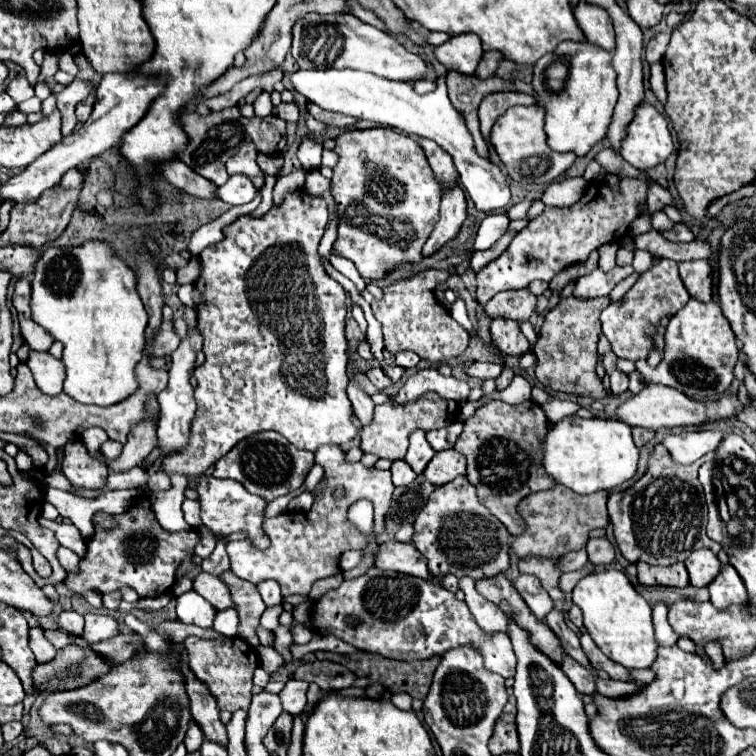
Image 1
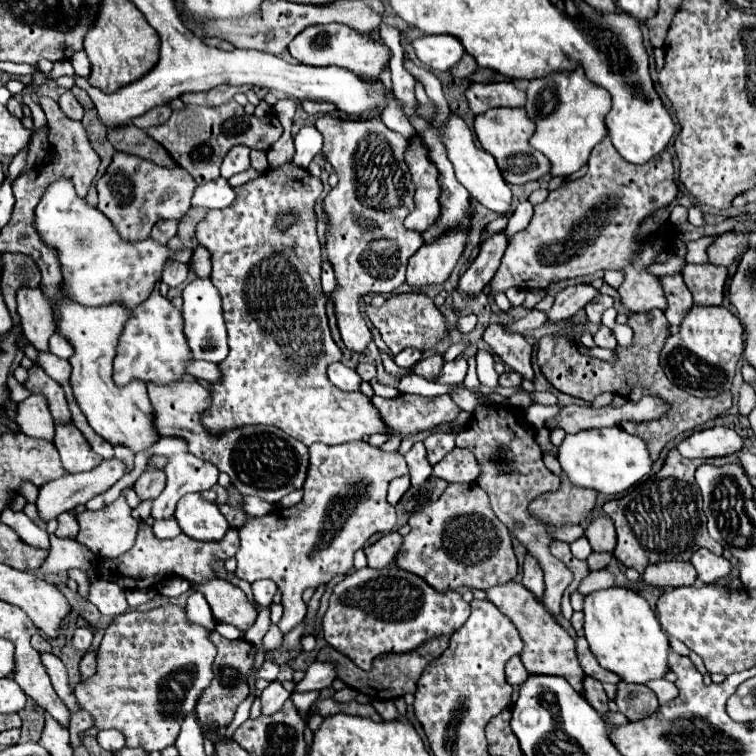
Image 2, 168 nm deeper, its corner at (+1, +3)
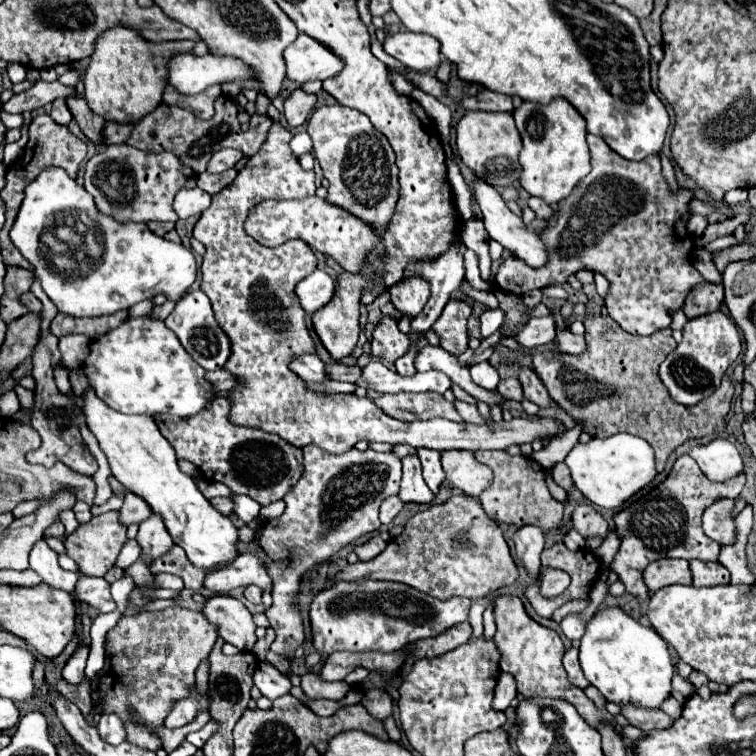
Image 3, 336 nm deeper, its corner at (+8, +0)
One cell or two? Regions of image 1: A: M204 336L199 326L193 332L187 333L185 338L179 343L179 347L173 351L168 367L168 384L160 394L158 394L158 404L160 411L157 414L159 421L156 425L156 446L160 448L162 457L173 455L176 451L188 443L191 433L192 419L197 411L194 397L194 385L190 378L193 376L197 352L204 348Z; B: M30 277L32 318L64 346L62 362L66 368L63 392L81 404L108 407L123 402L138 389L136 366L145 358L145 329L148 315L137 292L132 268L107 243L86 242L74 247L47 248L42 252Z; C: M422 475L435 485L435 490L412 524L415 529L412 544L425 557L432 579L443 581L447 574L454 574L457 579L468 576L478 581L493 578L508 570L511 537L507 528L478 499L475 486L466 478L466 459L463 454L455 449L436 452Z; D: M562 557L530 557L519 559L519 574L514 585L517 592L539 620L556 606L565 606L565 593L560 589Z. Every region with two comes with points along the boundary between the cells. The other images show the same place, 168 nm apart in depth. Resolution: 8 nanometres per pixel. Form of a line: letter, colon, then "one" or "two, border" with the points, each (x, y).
A: one
B: one
C: two, border (465, 476), (457, 476), (435, 487)
D: two, border (521, 574), (529, 573), (534, 575), (557, 605)

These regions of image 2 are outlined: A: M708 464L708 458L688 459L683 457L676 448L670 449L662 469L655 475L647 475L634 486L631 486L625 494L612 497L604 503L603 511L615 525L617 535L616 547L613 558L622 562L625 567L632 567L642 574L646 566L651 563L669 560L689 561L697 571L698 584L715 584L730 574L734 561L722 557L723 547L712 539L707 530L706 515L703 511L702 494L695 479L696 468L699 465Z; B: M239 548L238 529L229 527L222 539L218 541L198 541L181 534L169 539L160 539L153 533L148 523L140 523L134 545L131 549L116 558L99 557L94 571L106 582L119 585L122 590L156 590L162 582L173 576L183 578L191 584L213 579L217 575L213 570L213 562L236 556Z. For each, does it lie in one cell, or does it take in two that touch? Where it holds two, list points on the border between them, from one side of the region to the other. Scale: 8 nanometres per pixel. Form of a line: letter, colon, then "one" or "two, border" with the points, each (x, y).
A: two, border (720, 556), (705, 547), (701, 547), (689, 559)
B: one

